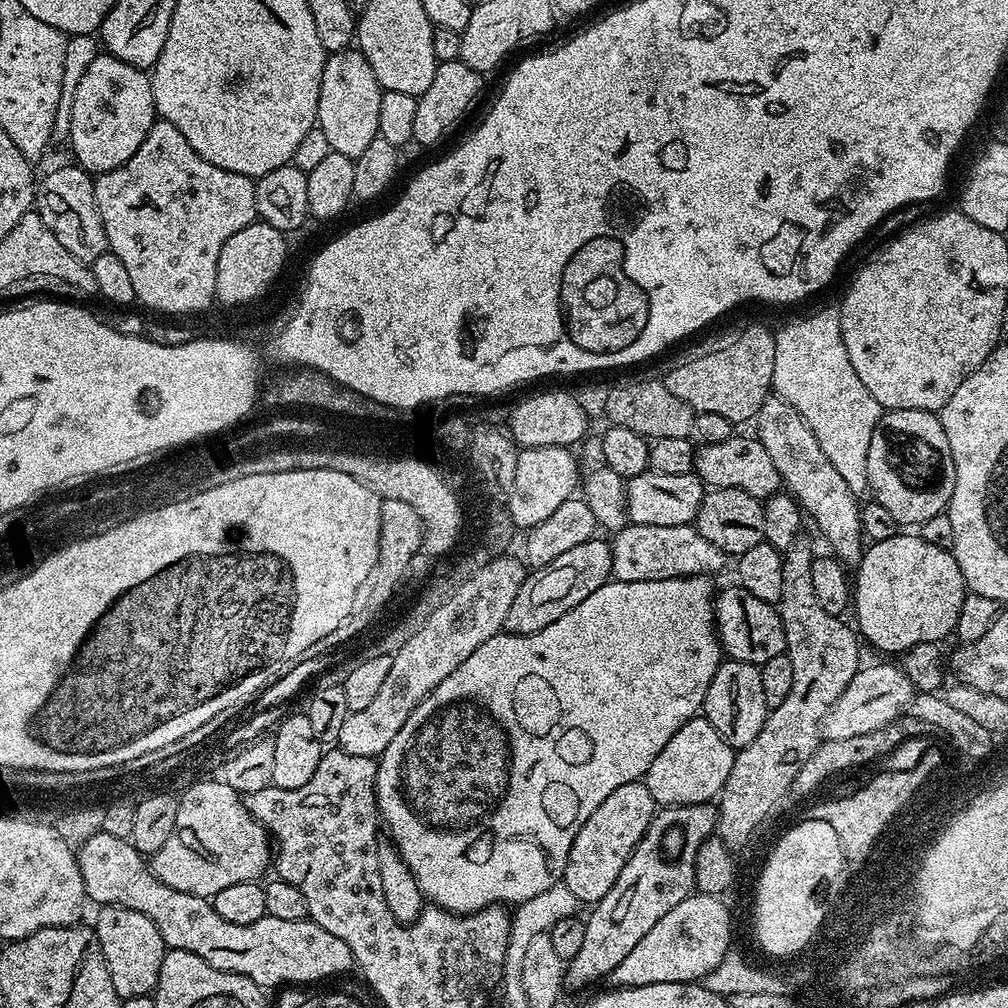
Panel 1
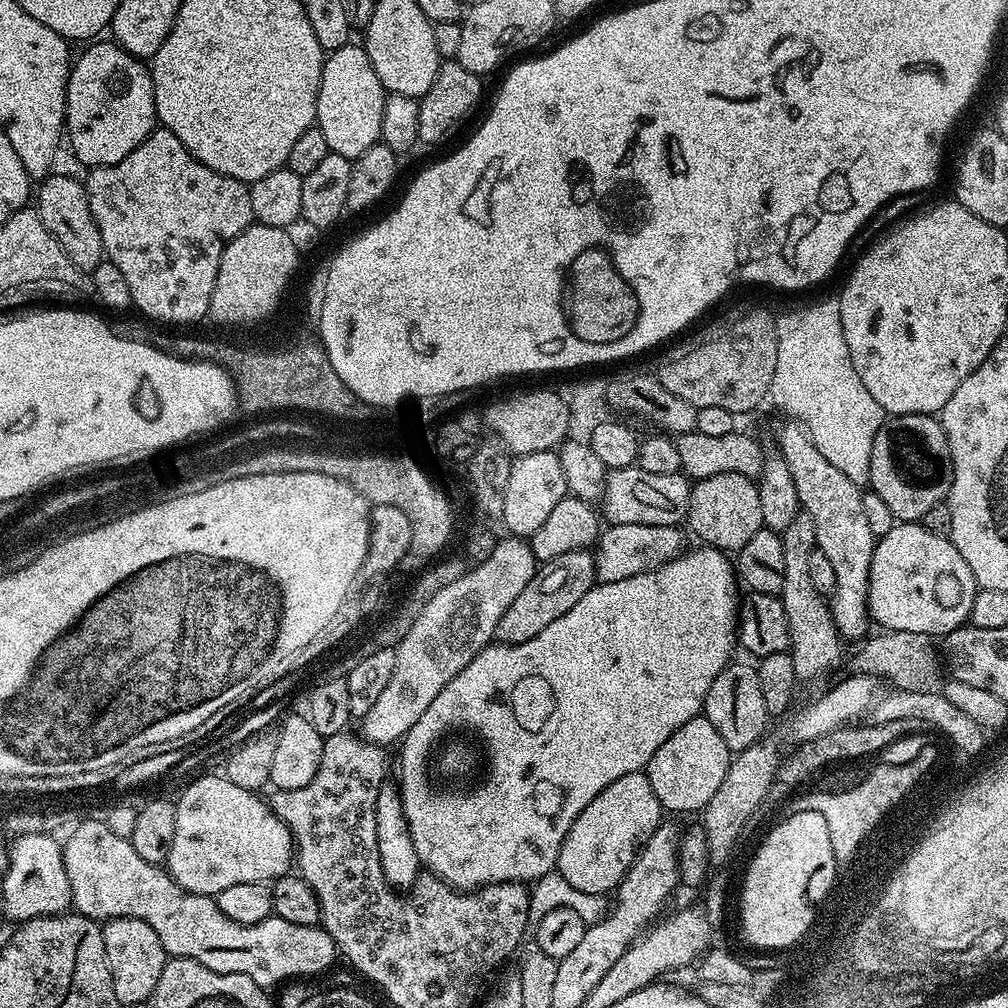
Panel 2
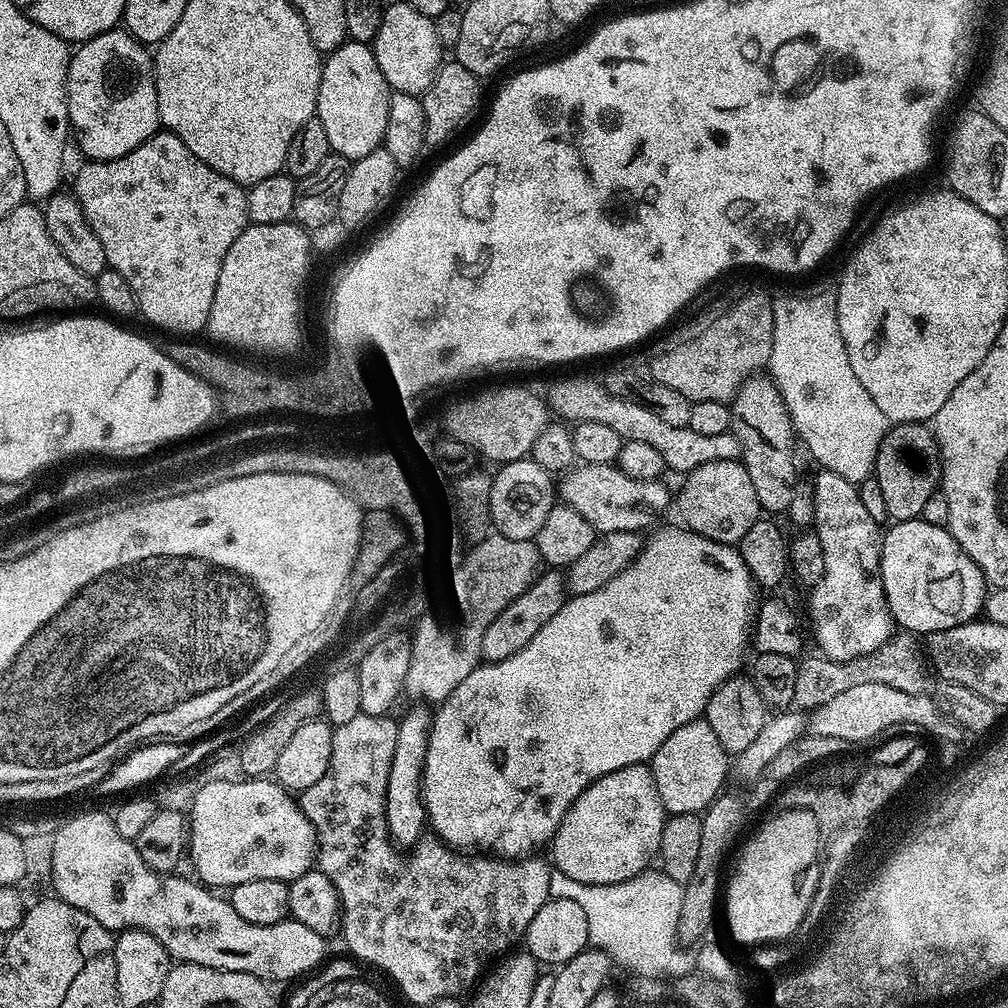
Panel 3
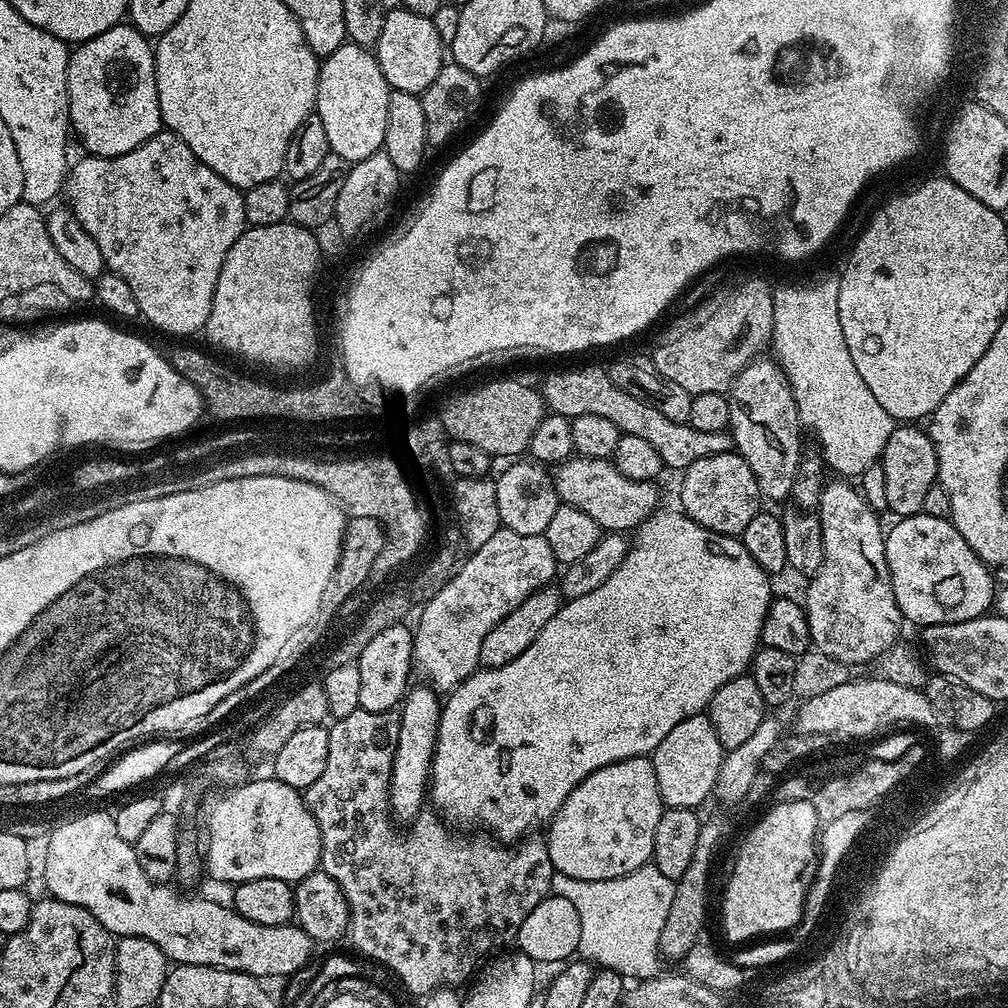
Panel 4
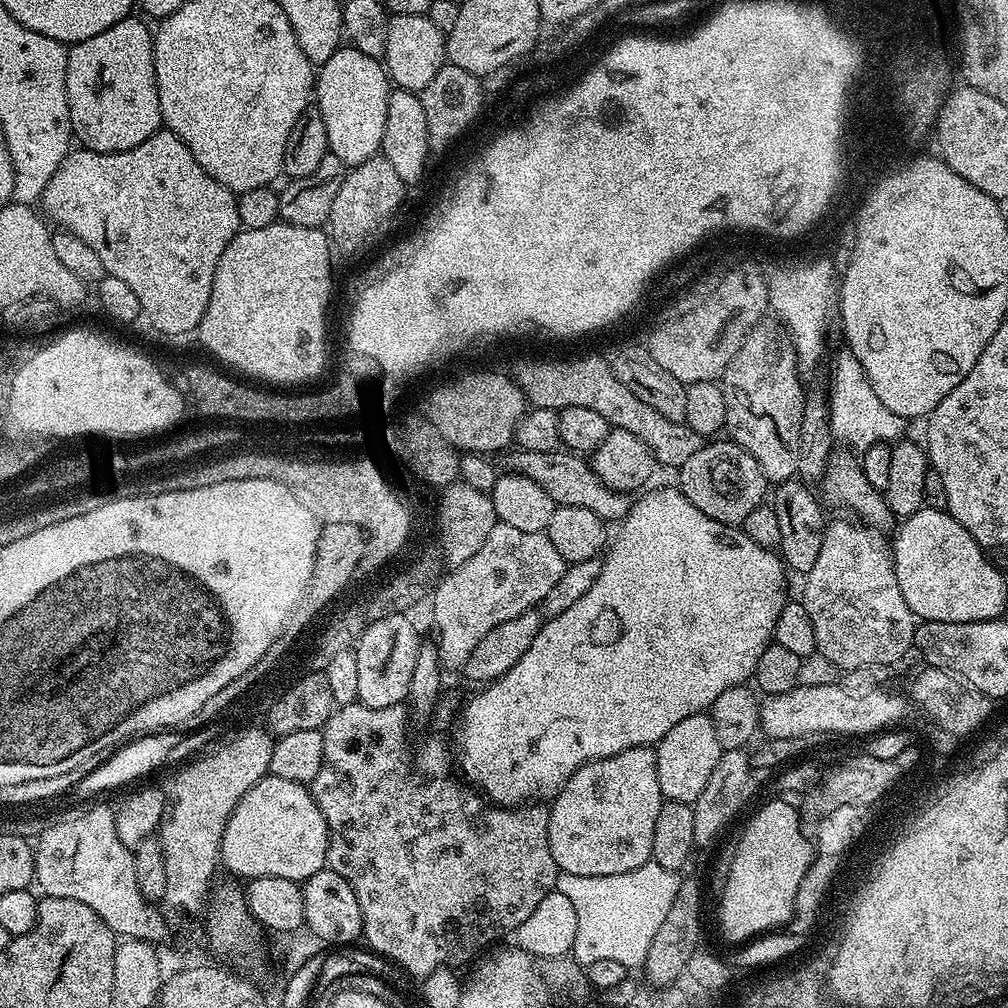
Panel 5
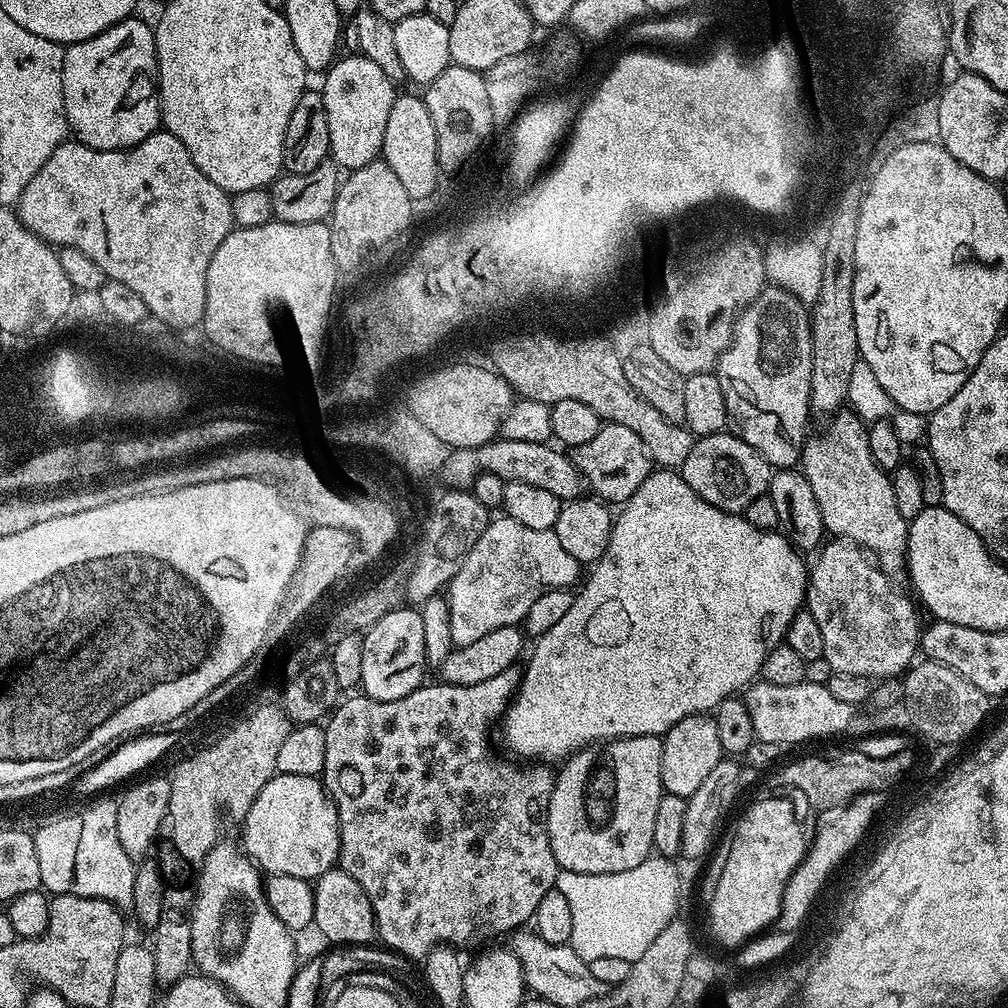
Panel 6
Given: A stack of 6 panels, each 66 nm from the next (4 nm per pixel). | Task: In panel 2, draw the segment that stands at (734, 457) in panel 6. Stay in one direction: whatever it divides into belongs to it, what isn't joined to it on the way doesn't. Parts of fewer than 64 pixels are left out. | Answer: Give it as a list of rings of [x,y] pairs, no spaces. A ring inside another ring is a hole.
[[[737,472],[714,474],[714,478],[698,480],[692,484],[690,506],[686,517],[687,531],[697,536],[701,545],[718,548],[725,554],[739,552],[750,537],[764,527],[762,522],[762,498],[757,481]]]

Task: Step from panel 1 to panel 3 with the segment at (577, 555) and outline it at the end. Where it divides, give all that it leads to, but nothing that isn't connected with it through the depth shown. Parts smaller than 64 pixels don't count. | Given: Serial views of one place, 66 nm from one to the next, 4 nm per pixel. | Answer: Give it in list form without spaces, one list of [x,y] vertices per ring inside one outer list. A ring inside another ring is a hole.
[[[541,571],[533,584],[522,594],[518,594],[518,598],[514,598],[514,602],[510,602],[510,606],[506,606],[506,610],[502,610],[502,614],[498,614],[494,622],[490,622],[490,626],[486,626],[486,634],[482,634],[481,657],[491,662],[518,654],[518,650],[525,648],[534,634],[538,634],[538,630],[542,630],[542,626],[546,626],[546,622],[550,622],[550,618],[558,614],[558,610],[562,610],[564,601],[569,596],[570,584],[563,571]]]

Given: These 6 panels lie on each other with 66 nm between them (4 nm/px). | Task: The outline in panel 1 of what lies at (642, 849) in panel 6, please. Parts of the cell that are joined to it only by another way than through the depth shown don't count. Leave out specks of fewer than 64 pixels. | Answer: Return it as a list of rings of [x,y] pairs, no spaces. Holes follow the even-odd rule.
[[[635,780],[626,786],[618,786],[618,790],[614,790],[614,794],[610,794],[610,798],[606,798],[606,802],[602,802],[602,806],[598,806],[598,810],[594,810],[590,818],[586,818],[582,830],[578,830],[574,838],[574,846],[570,846],[570,858],[566,858],[566,870],[562,881],[570,890],[570,894],[574,894],[574,898],[580,900],[581,905],[595,906],[599,900],[606,898],[606,894],[610,894],[614,882],[618,882],[618,874],[622,874],[622,866],[626,866],[630,854],[646,834],[657,811],[656,799],[650,794],[648,787]]]

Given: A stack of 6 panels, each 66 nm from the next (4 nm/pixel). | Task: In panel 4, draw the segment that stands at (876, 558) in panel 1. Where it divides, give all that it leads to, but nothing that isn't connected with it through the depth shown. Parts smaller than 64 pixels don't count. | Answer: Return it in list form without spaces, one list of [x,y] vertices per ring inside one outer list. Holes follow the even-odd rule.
[[[919,511],[895,523],[887,529],[884,549],[892,596],[905,621],[913,620],[917,626],[966,622],[993,607],[997,590],[993,573],[974,554],[966,538],[958,534],[951,519],[934,518]]]

